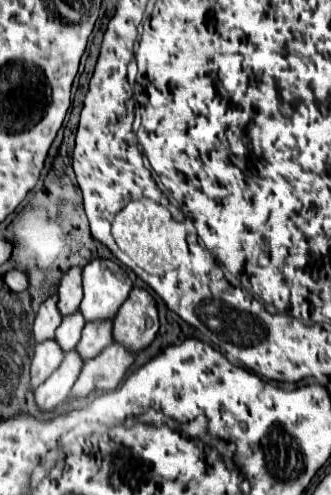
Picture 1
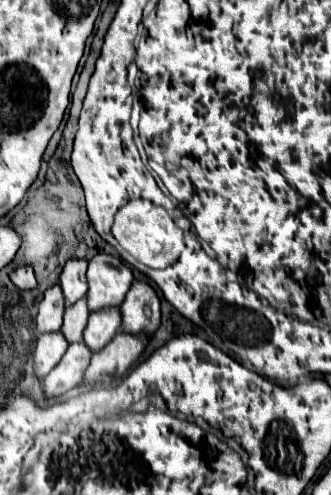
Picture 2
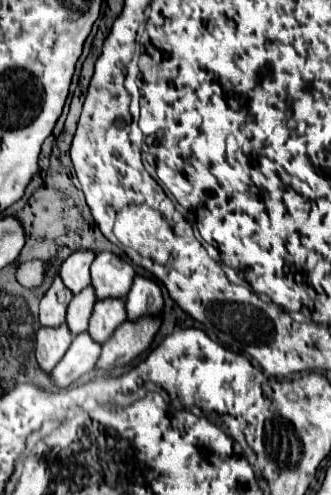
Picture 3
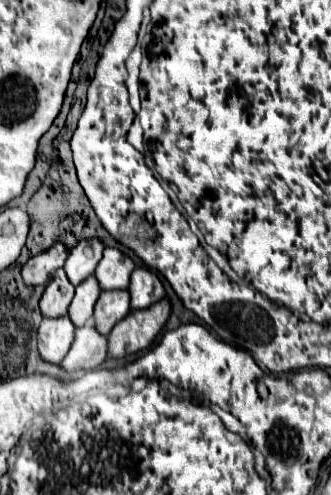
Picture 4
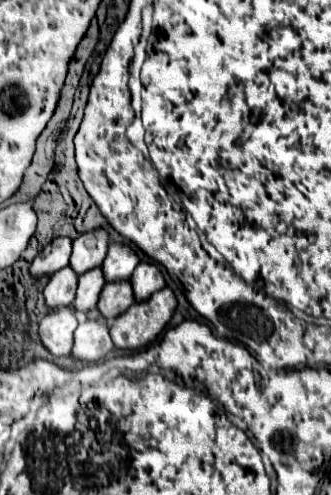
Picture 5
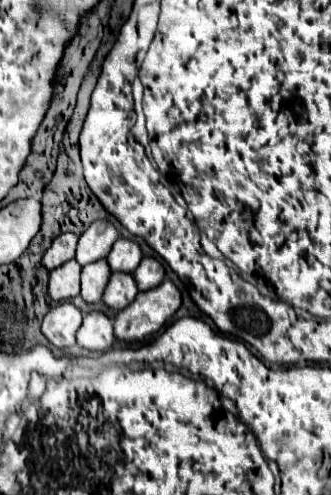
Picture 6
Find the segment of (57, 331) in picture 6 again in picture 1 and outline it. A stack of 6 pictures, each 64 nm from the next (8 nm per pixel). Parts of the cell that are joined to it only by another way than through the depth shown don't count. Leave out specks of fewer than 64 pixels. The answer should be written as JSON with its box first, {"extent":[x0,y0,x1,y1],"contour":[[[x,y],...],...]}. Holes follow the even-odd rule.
{"extent":[30,338,64,388],"contour":[[[54,338],[36,344],[34,358],[32,358],[32,366],[30,366],[32,388],[40,386],[60,366],[62,358],[64,358],[64,352],[62,352],[60,344]]]}

